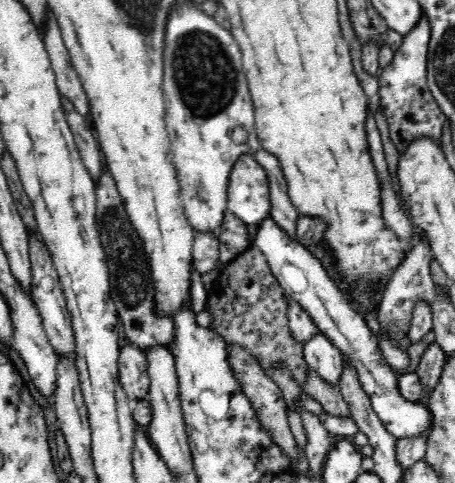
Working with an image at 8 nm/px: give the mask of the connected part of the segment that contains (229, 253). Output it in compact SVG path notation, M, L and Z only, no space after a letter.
M224 210L222 223L217 229L220 240L220 257L219 261L223 264L236 259L250 245L249 237L247 237L247 227L238 216L230 210Z

